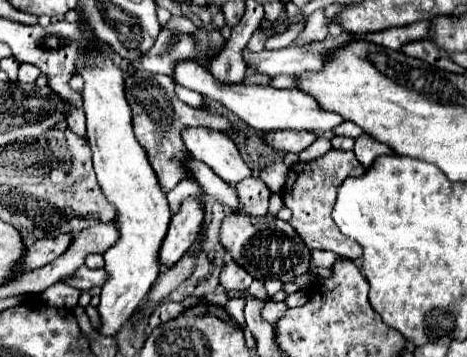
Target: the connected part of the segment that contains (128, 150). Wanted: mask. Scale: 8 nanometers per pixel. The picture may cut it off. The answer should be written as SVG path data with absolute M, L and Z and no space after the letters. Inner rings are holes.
M79 16L77 20L85 34L85 50L75 62L75 74L85 80L81 92L85 116L87 116L87 142L93 150L93 168L99 180L103 194L109 204L115 208L113 222L119 230L119 240L105 254L105 270L111 276L101 290L101 334L115 336L117 330L129 316L145 302L145 296L153 288L159 276L159 250L165 240L171 212L167 198L159 188L157 176L147 160L145 150L137 142L131 126L131 108L125 98L125 74L117 68L107 54L101 52L99 44L93 44L97 38L89 24Z

